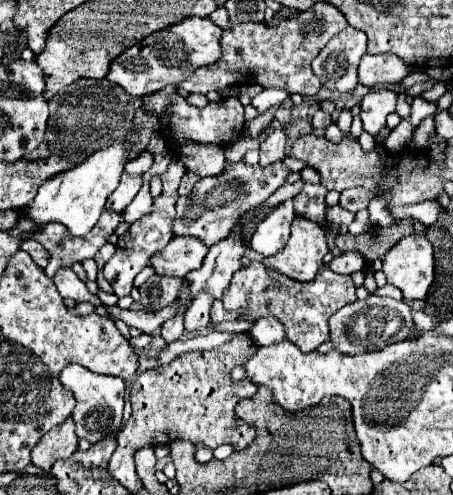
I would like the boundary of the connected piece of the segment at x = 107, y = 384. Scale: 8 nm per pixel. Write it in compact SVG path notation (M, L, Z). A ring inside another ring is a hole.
M68 364L60 372L60 382L66 390L72 390L76 398L76 408L72 412L72 418L76 422L76 432L78 438L86 438L92 444L98 440L112 436L120 430L122 426L122 408L124 408L124 380L116 376L106 376L106 374L96 374L90 372L88 368L80 364Z

